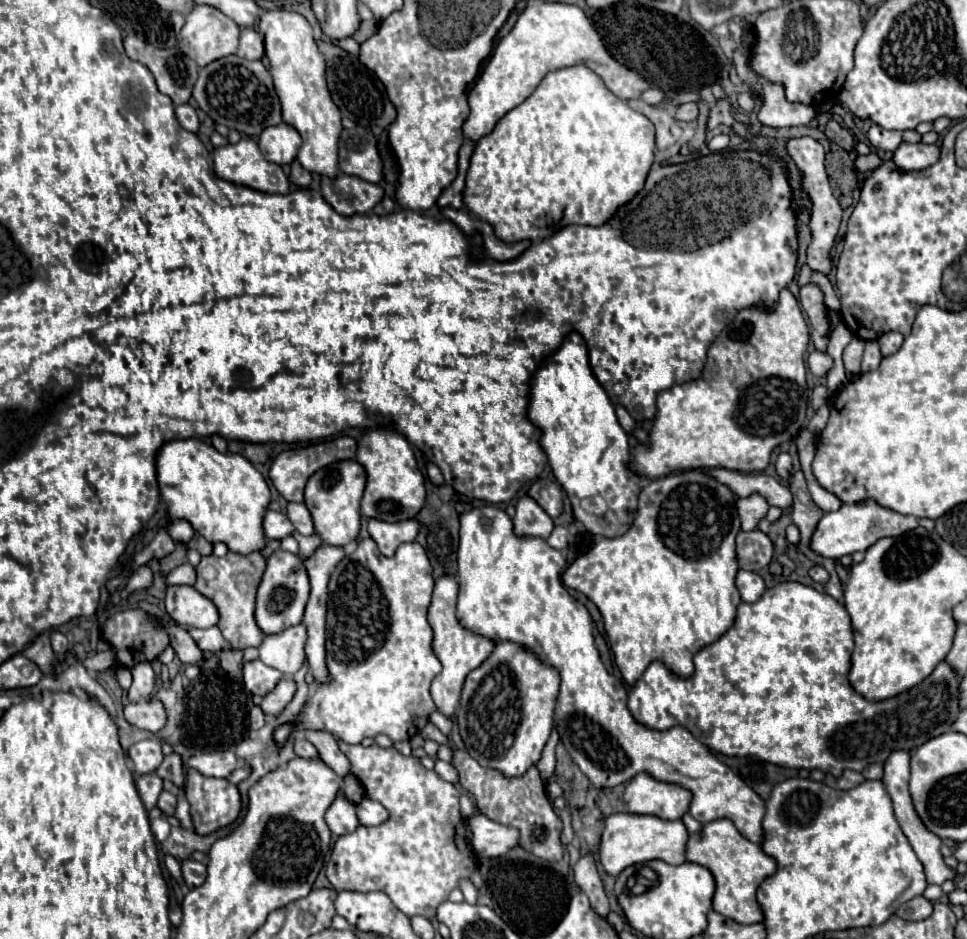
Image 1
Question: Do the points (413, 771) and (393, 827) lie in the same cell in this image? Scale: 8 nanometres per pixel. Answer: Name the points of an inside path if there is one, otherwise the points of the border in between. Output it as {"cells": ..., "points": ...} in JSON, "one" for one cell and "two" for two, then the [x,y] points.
{"cells":"one","points":[[393,802]]}

